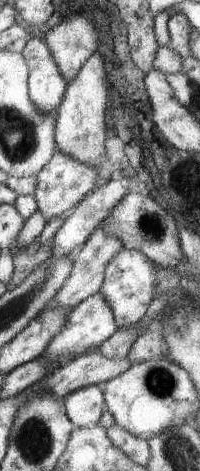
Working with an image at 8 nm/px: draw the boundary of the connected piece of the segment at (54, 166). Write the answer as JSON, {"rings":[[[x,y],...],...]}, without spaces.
{"rings":[[[57,151],[50,159],[50,162],[42,168],[37,174],[38,182],[36,182],[36,192],[34,192],[34,198],[37,202],[37,210],[40,210],[46,218],[46,223],[50,222],[52,218],[58,218],[62,216],[66,210],[70,210],[82,202],[83,198],[86,198],[92,190],[95,189],[98,181],[98,172],[92,168],[92,166],[86,166],[86,164],[80,164],[78,160],[62,154]]]}

